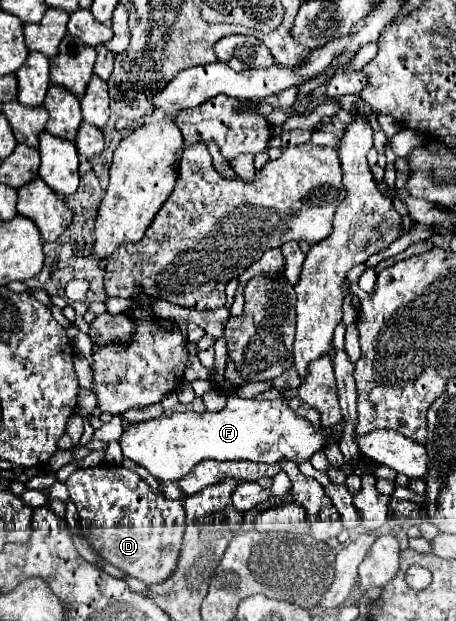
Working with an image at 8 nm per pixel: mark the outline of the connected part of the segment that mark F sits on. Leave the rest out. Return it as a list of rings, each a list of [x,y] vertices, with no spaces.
[[[228,396],[228,402],[220,412],[174,412],[172,416],[130,424],[120,436],[122,454],[146,468],[160,484],[178,482],[204,458],[264,464],[276,464],[278,460],[288,458],[300,464],[302,460],[310,460],[310,456],[328,442],[330,430],[316,428],[308,420],[296,416],[284,400],[260,402],[244,400],[240,396]]]

